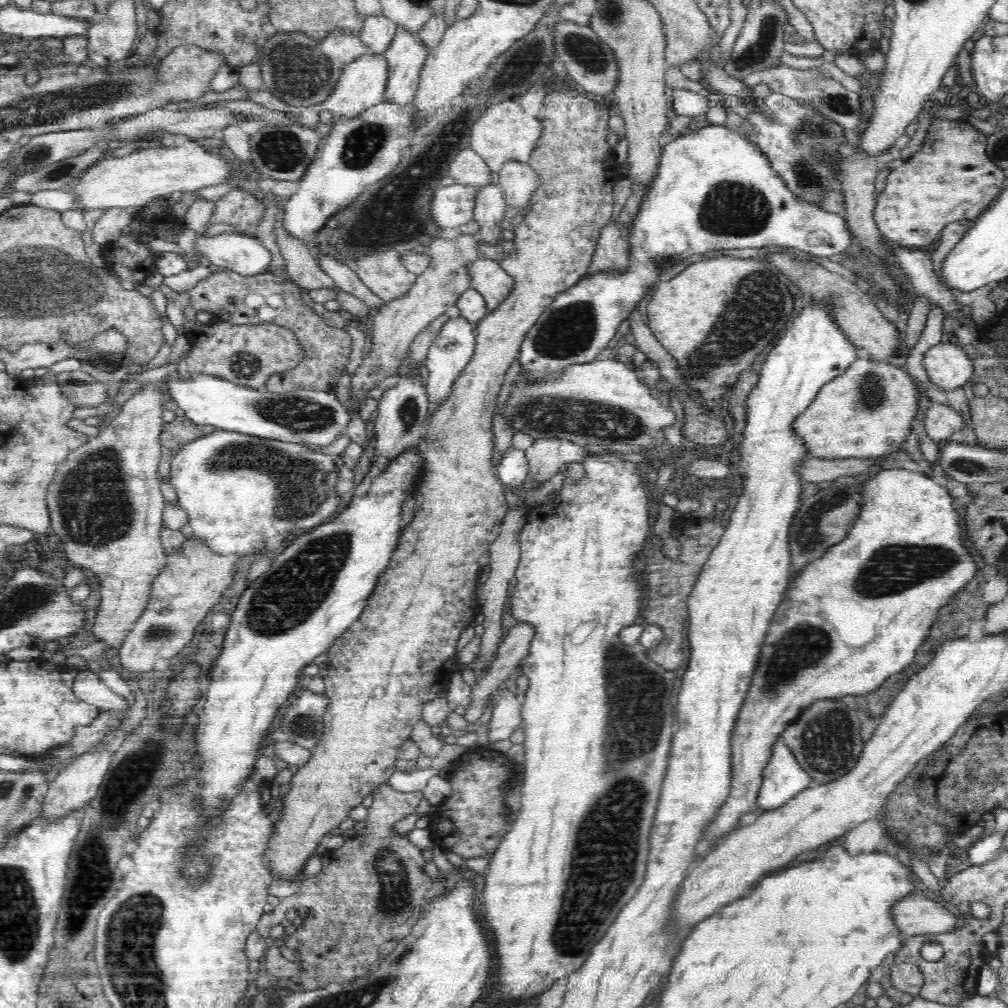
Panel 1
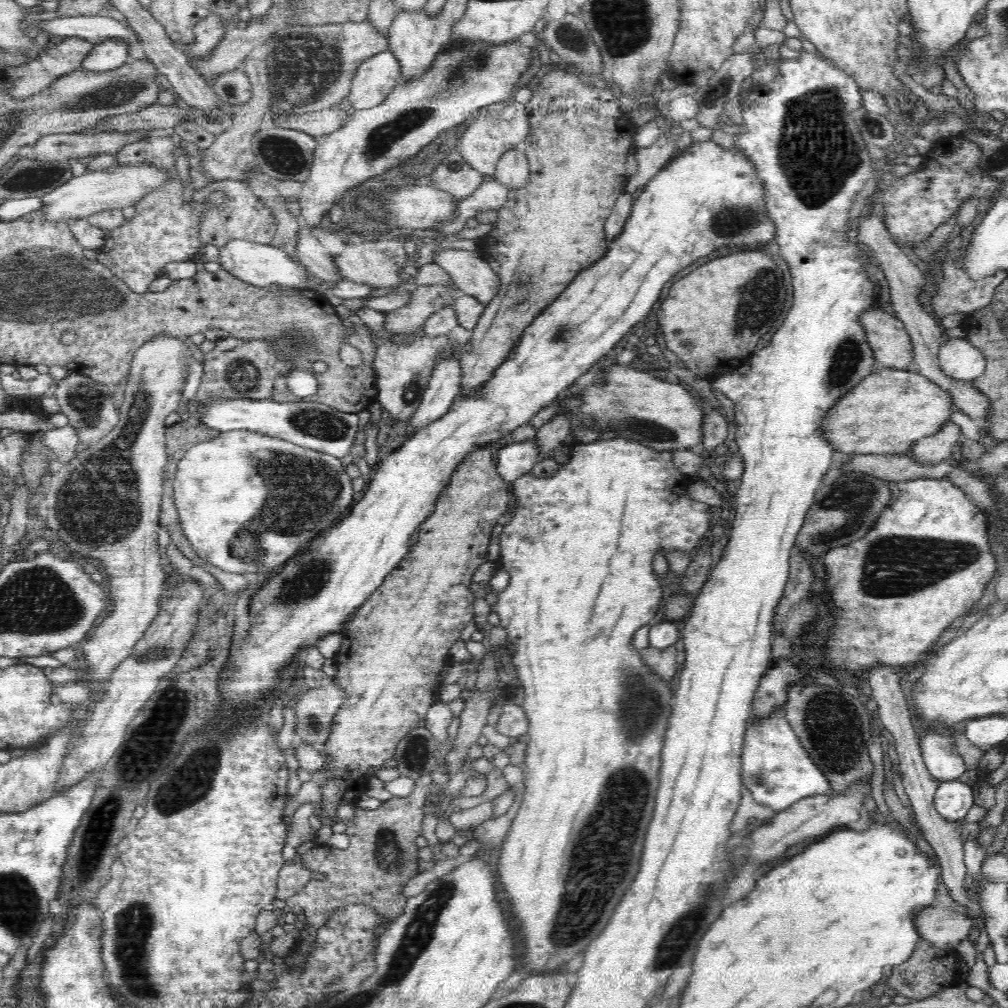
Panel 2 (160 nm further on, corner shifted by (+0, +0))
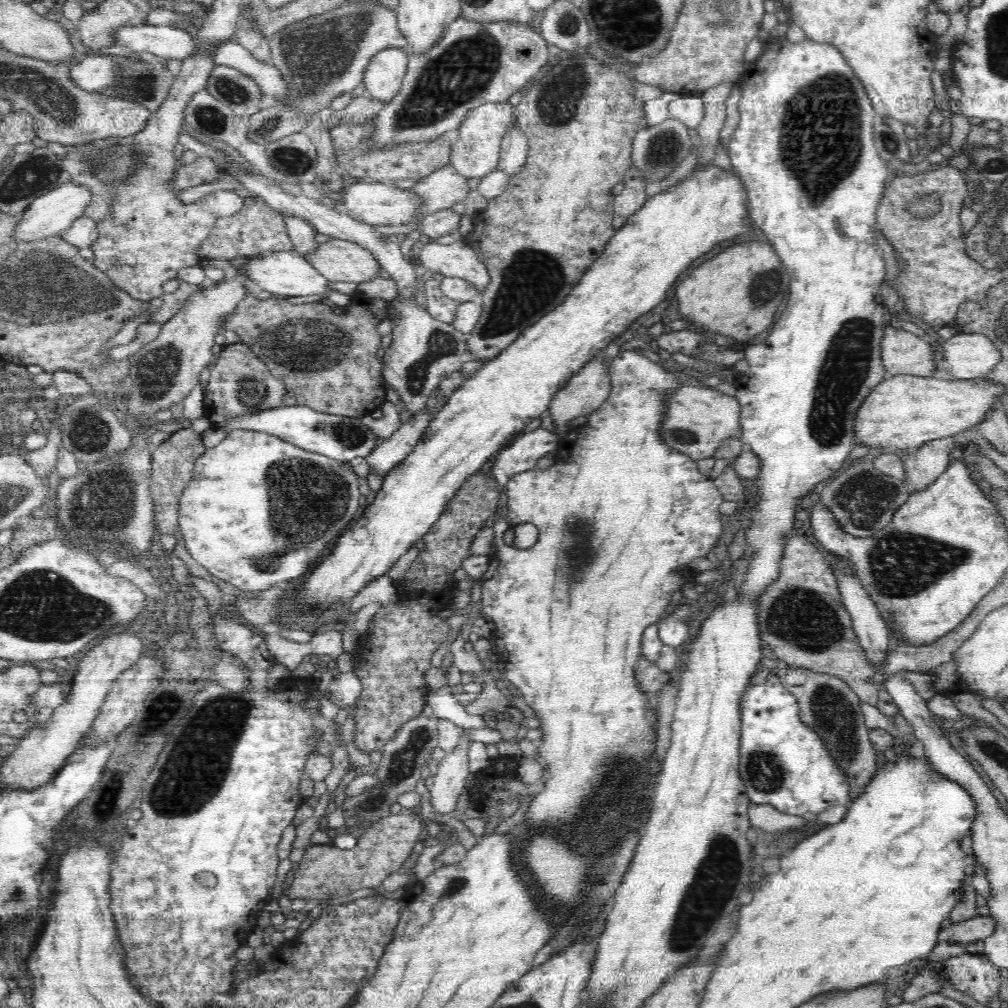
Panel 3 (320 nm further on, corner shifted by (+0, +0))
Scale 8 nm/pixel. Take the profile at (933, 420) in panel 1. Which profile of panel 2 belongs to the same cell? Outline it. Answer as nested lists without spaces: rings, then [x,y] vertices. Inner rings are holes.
[[[948,420],[940,432],[918,439],[910,448],[910,456],[920,464],[940,464],[948,460],[954,446],[962,439],[960,427]]]

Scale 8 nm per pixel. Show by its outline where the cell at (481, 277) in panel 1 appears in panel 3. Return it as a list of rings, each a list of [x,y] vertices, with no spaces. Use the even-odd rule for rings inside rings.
[[[464,240],[452,244],[429,242],[422,245],[415,259],[426,271],[440,273],[444,277],[460,278],[470,282],[479,293],[490,284],[490,275],[484,263],[480,262],[476,251]]]

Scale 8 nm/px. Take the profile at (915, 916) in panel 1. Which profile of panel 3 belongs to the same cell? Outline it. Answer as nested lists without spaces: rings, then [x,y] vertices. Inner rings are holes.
[[[977,915],[974,918],[958,922],[958,924],[942,924],[939,939],[956,941],[964,946],[976,940],[984,940],[992,936],[996,930],[996,920],[990,915]]]

